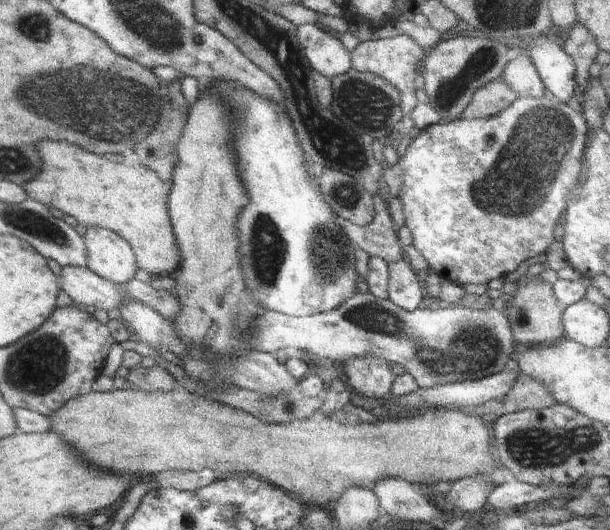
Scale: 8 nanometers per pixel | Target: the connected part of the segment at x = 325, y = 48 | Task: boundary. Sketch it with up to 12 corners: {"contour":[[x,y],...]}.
{"contour":[[315,24],[297,39],[313,71],[352,68],[351,50]]}

